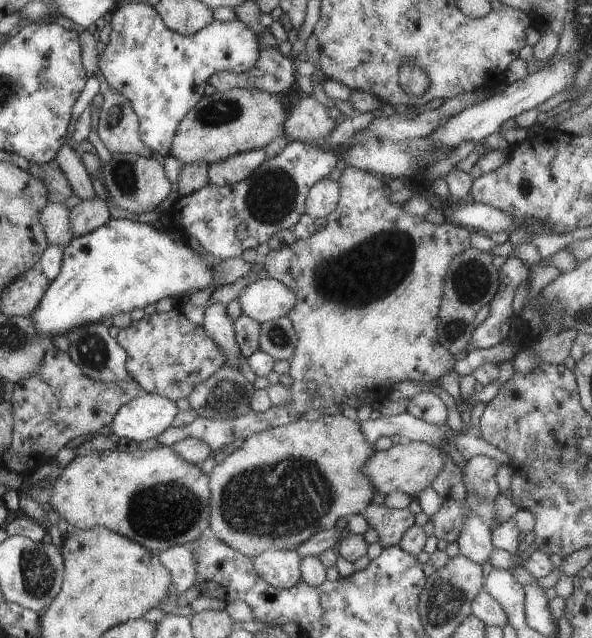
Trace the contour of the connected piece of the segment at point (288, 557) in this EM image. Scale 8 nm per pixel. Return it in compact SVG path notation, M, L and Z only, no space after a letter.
M269 550L253 558L255 571L277 589L289 589L301 580L302 557L293 550Z

